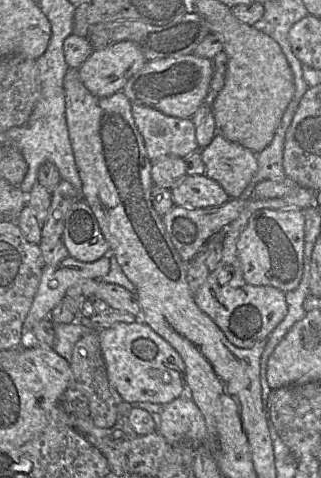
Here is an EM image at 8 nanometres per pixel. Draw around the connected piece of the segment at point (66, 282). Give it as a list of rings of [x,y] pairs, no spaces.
[[[109,255],[90,263],[68,256],[54,266],[44,266],[30,311],[23,323],[23,333],[47,318],[63,300],[67,290],[84,280],[103,280],[110,269]]]

